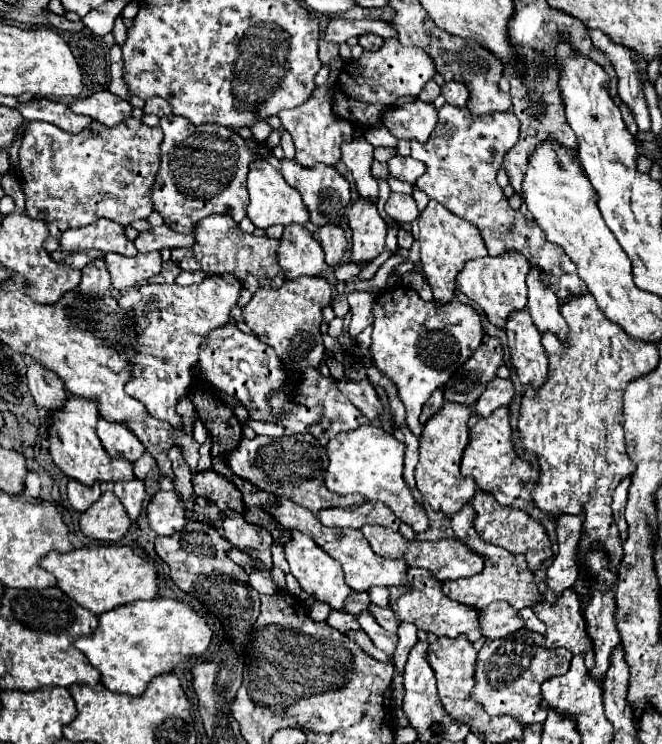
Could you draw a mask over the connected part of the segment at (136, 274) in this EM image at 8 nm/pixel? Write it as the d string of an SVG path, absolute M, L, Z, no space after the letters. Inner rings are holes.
M107 253L105 265L111 275L111 285L117 291L125 291L129 287L135 287L139 281L145 281L145 279L161 273L159 253L145 253L145 255L139 253L135 257Z

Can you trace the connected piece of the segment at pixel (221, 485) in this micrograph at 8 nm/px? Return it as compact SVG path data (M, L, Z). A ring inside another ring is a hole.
M205 471L193 477L193 491L195 495L201 495L209 501L213 501L221 511L235 511L243 513L243 501L241 501L241 491L237 491L235 485L231 485L225 477Z

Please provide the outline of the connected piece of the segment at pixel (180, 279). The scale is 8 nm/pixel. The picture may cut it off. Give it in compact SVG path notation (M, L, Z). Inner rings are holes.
M181 271L175 279L177 285L193 285L193 283L201 283L205 279L205 273L191 273L191 271Z

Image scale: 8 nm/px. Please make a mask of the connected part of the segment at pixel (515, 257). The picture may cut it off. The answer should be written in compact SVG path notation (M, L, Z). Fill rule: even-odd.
M503 253L499 257L483 257L477 261L469 261L457 279L457 289L467 295L481 313L495 327L503 329L511 311L523 311L527 307L527 285L525 277L529 273L529 261L521 253Z

